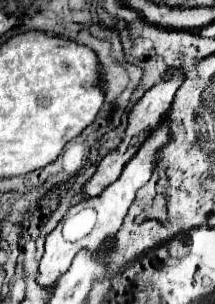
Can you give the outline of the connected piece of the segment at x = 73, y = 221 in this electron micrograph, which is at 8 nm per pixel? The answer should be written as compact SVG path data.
M165 121L151 133L151 137L145 139L145 143L137 151L137 155L125 165L123 173L119 175L119 179L115 183L111 183L99 197L79 201L77 205L71 205L67 209L65 217L45 239L45 253L39 261L39 275L37 275L39 287L53 287L55 281L59 279L59 275L63 275L69 269L73 257L81 249L99 249L105 239L109 239L111 235L117 233L117 229L123 223L123 217L127 215L127 209L131 207L131 203L135 199L137 189L149 181L153 165L159 161L157 159L159 151L167 145L167 141L169 141L169 131L167 131L167 121Z

